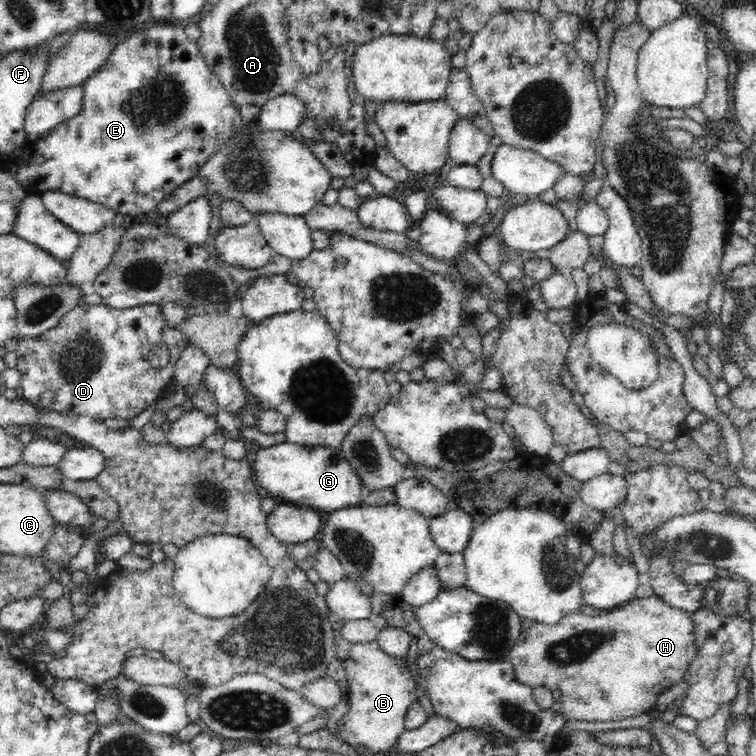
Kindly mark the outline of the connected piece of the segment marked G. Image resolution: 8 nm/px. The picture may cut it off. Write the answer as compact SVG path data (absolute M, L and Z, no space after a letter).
M286 441L261 448L254 458L253 474L259 489L264 488L264 495L274 500L278 496L282 503L300 504L300 507L310 507L324 515L358 505L368 493L339 447L308 447Z

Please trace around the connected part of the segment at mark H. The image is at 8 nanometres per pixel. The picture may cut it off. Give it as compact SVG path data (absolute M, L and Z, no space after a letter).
M655 594L646 598L634 596L612 610L598 610L583 603L553 625L533 622L520 633L508 659L522 685L532 690L540 686L560 690L560 711L567 720L608 722L648 714L664 690L684 680L686 667L695 659L696 653L691 613L670 606Z

